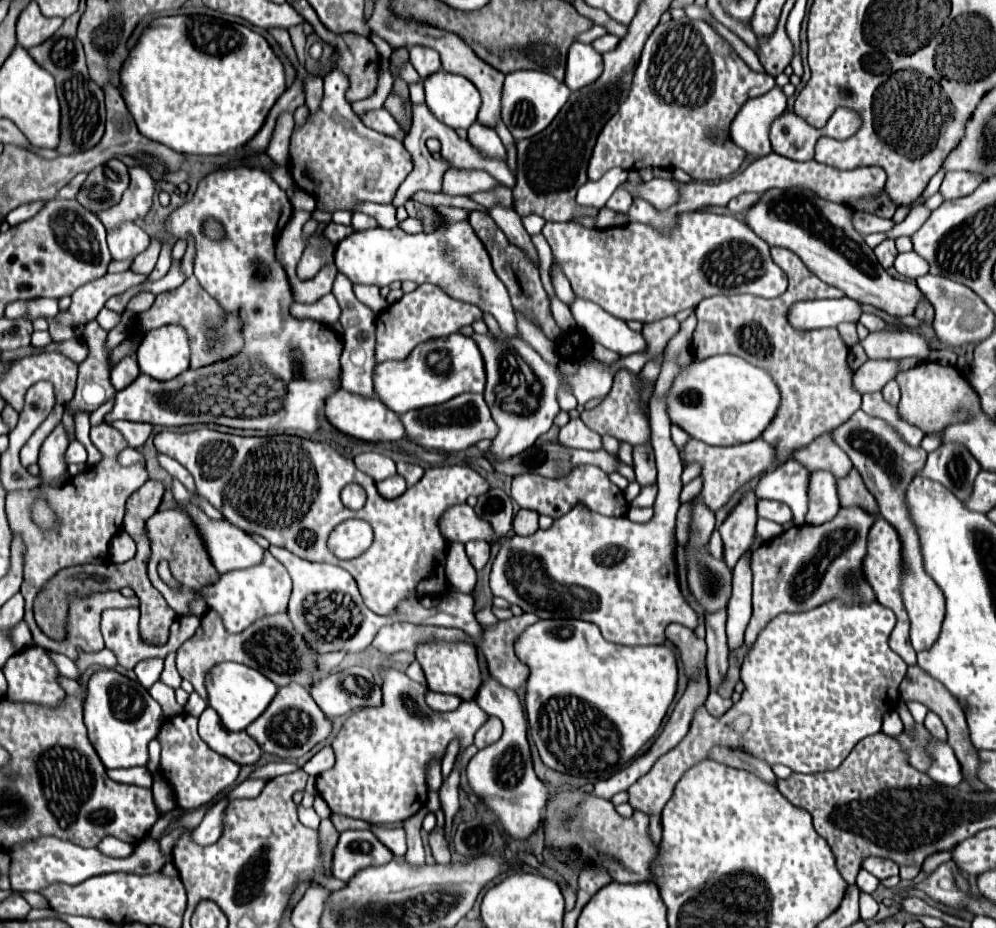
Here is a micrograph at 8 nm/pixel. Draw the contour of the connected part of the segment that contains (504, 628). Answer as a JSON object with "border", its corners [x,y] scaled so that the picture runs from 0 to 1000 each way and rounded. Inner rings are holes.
{"border":[[[527,659],[495,675],[485,675],[485,688],[481,692],[473,692],[479,698],[483,696],[483,703],[491,716],[492,727],[501,733],[507,741],[519,744],[529,735],[531,720],[523,716],[517,707],[515,692],[531,672],[537,672],[539,668],[539,662]]]}

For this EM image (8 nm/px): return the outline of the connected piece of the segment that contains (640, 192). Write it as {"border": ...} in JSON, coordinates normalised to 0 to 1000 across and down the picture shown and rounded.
{"border":[[[656,192],[652,196],[642,196],[642,198],[634,198],[630,194],[626,200],[630,203],[630,207],[636,213],[646,213],[646,216],[654,218],[660,226],[668,226],[670,222],[678,220],[682,213],[682,203],[676,194]]]}

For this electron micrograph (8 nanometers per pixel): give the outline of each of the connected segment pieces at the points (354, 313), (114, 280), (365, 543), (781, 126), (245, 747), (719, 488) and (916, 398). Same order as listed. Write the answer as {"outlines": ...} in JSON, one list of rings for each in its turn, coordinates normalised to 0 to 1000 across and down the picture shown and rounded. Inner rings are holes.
{"outlines":[[[[338,293],[338,300],[336,300],[336,306],[334,306],[334,317],[342,330],[342,341],[340,341],[340,347],[344,349],[346,353],[346,360],[344,360],[344,381],[342,381],[342,418],[352,422],[352,425],[360,425],[364,429],[372,429],[374,427],[374,409],[372,409],[372,403],[374,403],[374,397],[379,392],[377,388],[377,338],[370,330],[362,328],[354,313],[352,313],[352,304],[348,304],[348,297],[346,295],[340,295]]],[[[132,291],[121,295],[105,295],[103,300],[85,306],[71,321],[71,332],[67,338],[57,338],[59,347],[89,347],[96,344],[111,319],[126,315],[128,310],[144,304],[144,295],[136,295]]],[[[348,560],[340,565],[328,582],[328,591],[344,603],[364,597],[374,584],[374,571],[364,560]]],[[[788,121],[774,134],[774,157],[776,164],[794,172],[814,172],[818,168],[818,155],[824,140],[812,136],[804,125]]],[[[210,761],[200,772],[200,793],[212,808],[238,823],[256,823],[262,815],[260,802],[248,789],[228,789],[218,767]]],[[[760,472],[758,476],[752,476],[752,478],[732,481],[732,483],[718,483],[718,481],[710,481],[702,474],[692,474],[690,481],[686,483],[686,489],[684,489],[686,500],[692,500],[692,498],[706,500],[706,509],[704,509],[706,528],[702,532],[702,539],[708,541],[716,552],[722,550],[726,543],[730,543],[734,532],[742,524],[746,524],[754,515],[766,511],[774,502],[774,494],[778,494],[778,485],[774,485],[774,481],[770,481],[770,476],[766,472]]],[[[927,389],[919,397],[907,401],[901,405],[903,418],[905,418],[905,431],[903,431],[903,448],[927,463],[929,468],[941,466],[957,455],[957,446],[963,440],[969,440],[975,444],[975,450],[983,444],[983,429],[973,418],[969,407],[959,394],[947,394],[941,390]],[[913,405],[913,407],[911,407]],[[917,405],[917,407],[915,407]]]]}

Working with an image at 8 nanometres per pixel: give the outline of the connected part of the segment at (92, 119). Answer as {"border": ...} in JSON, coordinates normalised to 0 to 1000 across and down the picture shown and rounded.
{"border":[[[79,13],[67,19],[63,28],[55,34],[55,39],[51,39],[47,45],[27,54],[41,73],[53,80],[57,91],[57,103],[61,112],[61,155],[57,159],[59,166],[75,166],[93,159],[95,155],[99,155],[105,140],[103,97],[95,93],[95,88],[91,88],[89,84],[83,50],[75,39],[77,24],[79,24]]]}

